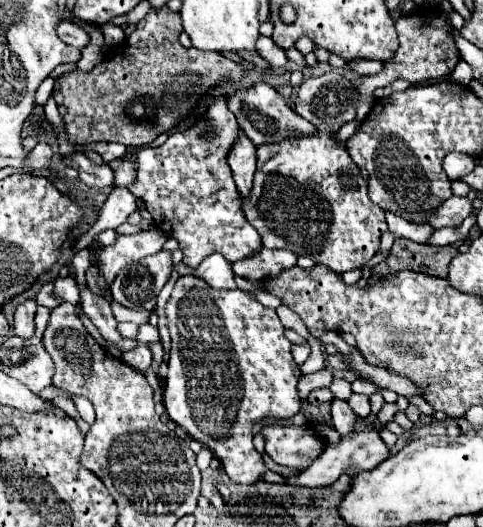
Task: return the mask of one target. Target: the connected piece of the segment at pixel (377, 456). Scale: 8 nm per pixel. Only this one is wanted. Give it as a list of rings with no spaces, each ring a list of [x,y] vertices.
[[[366,431],[366,433],[348,433],[342,437],[340,445],[328,445],[326,451],[300,475],[296,477],[284,477],[288,485],[294,487],[328,487],[332,485],[344,471],[348,465],[358,465],[362,469],[374,469],[376,465],[380,465],[384,459],[390,457],[390,451],[386,447],[386,443],[380,439],[378,431]]]

